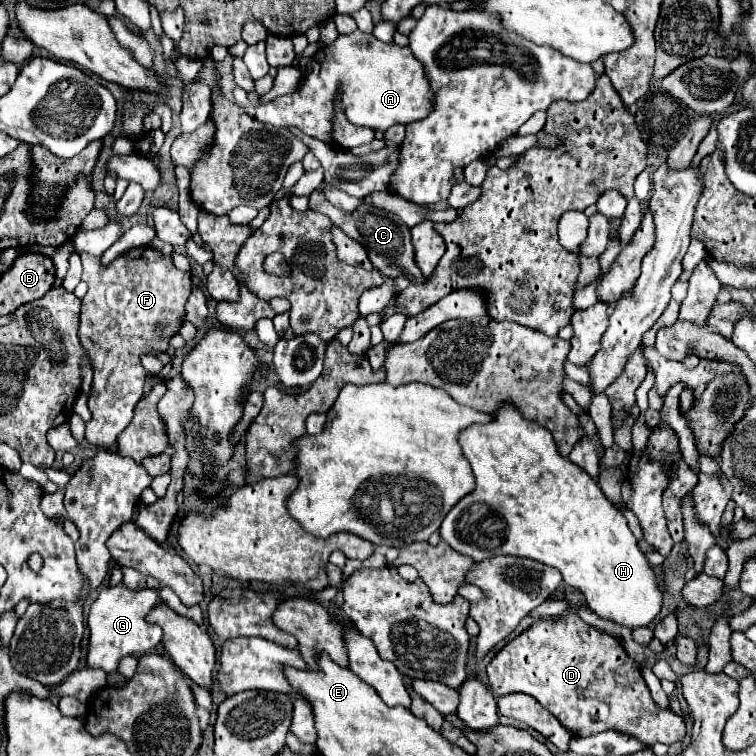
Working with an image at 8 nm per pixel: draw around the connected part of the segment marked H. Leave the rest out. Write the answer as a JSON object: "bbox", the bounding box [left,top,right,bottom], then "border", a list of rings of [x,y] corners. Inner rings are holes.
{"bbox":[439,405,663,629],"border":[[[503,405],[495,413],[495,421],[471,425],[461,431],[459,443],[463,455],[473,467],[477,487],[443,519],[439,533],[445,543],[477,563],[495,555],[519,555],[555,567],[567,585],[585,595],[587,607],[595,615],[617,625],[637,629],[647,627],[657,617],[663,603],[659,579],[647,557],[639,551],[637,539],[627,527],[625,515],[603,495],[595,479],[559,455],[555,441],[543,427],[525,421],[515,407]]]}

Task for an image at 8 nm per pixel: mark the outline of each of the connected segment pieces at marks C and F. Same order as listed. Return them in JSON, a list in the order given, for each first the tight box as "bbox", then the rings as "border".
[{"bbox":[309,191,425,285],"border":[[[319,191],[311,193],[309,209],[327,215],[333,221],[333,225],[337,225],[345,235],[349,235],[351,239],[355,239],[357,243],[361,243],[367,249],[367,255],[369,255],[373,267],[379,269],[383,277],[395,279],[399,275],[407,275],[413,285],[421,285],[425,281],[423,275],[421,275],[421,271],[419,271],[419,267],[415,265],[415,259],[413,259],[413,245],[411,245],[409,227],[397,215],[387,213],[387,211],[377,209],[373,205],[367,205],[367,203],[361,203],[361,207],[357,207],[353,213],[339,211]]]},{"bbox":[79,247,193,449],"border":[[[135,247],[131,251],[125,251],[109,265],[103,265],[101,257],[81,253],[81,263],[83,263],[81,279],[87,283],[89,289],[81,299],[79,337],[87,355],[91,355],[91,361],[95,363],[93,391],[87,403],[89,411],[93,413],[93,419],[87,423],[85,439],[93,447],[109,449],[117,441],[119,433],[133,419],[133,409],[137,401],[143,397],[145,369],[141,365],[141,357],[149,355],[151,351],[163,353],[169,349],[171,337],[179,333],[179,327],[185,319],[185,303],[187,295],[191,295],[193,285],[191,285],[191,273],[179,271],[169,255],[163,255],[153,247]]]}]

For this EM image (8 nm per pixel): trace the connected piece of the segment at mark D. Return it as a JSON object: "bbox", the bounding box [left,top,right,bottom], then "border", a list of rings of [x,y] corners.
{"bbox":[487,611,685,745],"border":[[[567,611],[549,619],[539,619],[517,639],[509,641],[487,665],[487,679],[495,697],[503,697],[509,693],[527,693],[535,697],[573,735],[587,737],[599,733],[599,727],[613,727],[615,731],[633,735],[647,745],[655,743],[671,745],[683,741],[685,737],[683,717],[675,715],[671,709],[659,709],[655,705],[641,677],[639,665],[625,653],[623,643],[583,623],[575,611]]]}

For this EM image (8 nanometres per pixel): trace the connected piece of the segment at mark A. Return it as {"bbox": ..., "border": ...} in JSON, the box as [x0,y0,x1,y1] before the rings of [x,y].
{"bbox":[255,31,435,143],"border":[[[355,31],[351,35],[339,35],[335,43],[329,47],[321,47],[315,53],[313,59],[313,71],[303,79],[303,87],[299,91],[293,91],[289,95],[277,97],[271,103],[265,103],[257,107],[255,119],[261,123],[271,123],[277,127],[299,127],[309,137],[319,137],[321,141],[329,143],[329,127],[333,117],[335,101],[339,101],[347,113],[347,119],[353,125],[369,127],[373,131],[387,131],[391,125],[407,125],[413,121],[419,121],[433,111],[433,99],[435,93],[431,91],[425,67],[417,63],[413,51],[409,47],[399,47],[395,43],[383,43],[375,39],[373,35],[365,35],[361,31]]]}

